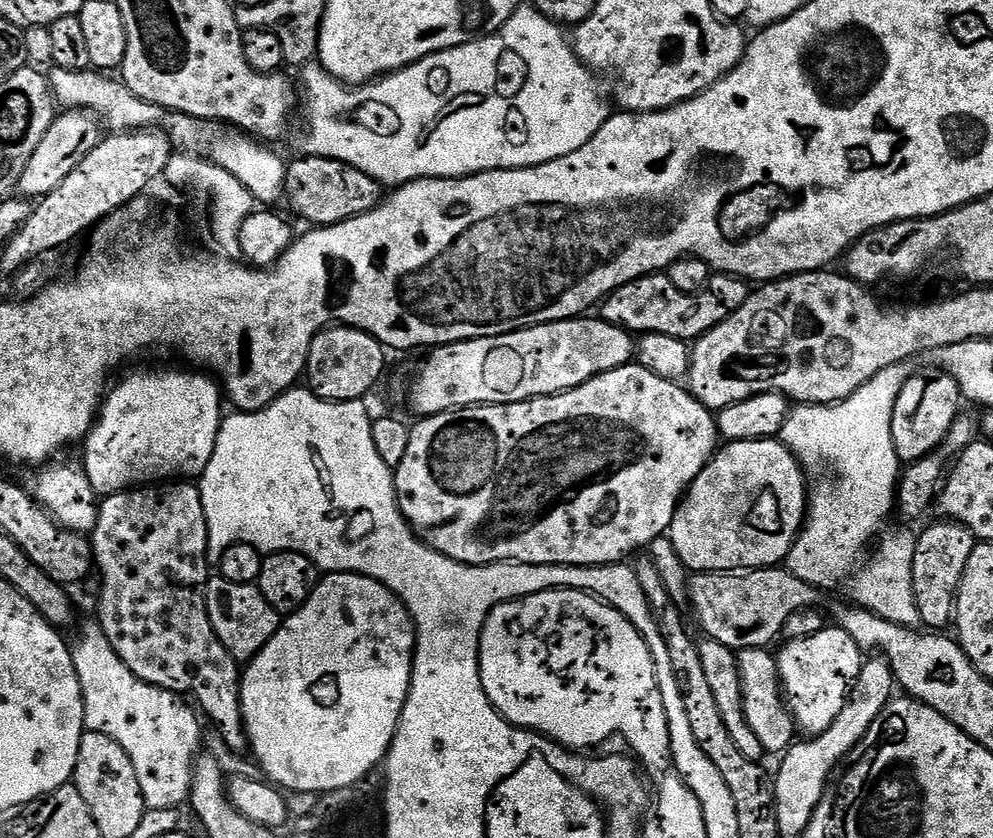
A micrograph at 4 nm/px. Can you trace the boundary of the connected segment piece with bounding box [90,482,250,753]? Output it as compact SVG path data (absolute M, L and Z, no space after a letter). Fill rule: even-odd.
M157 482L105 496L99 506L98 522L90 539L98 576L100 572L98 622L106 638L110 638L110 646L142 682L191 697L206 720L208 715L209 722L220 731L225 746L232 752L247 753L250 745L240 701L242 668L214 634L204 598L210 565L206 510L202 510L199 487L192 482Z

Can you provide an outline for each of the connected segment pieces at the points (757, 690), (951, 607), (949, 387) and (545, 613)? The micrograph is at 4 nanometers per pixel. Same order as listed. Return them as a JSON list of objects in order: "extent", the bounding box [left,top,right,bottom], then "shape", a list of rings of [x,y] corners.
[{"extent":[736,648,798,754],"shape":[[[741,648],[736,652],[742,686],[742,710],[746,714],[746,722],[750,722],[750,730],[754,730],[758,742],[762,742],[765,753],[783,754],[797,739],[798,729],[780,687],[780,671],[776,665],[776,656],[770,653],[768,648]]]},{"extent":[912,518,977,630],"shape":[[[947,518],[932,524],[924,533],[916,536],[914,546],[914,570],[912,585],[914,586],[914,602],[918,606],[920,624],[928,630],[944,630],[953,623],[956,614],[956,592],[964,577],[966,566],[970,562],[970,554],[974,554],[977,546],[976,535],[965,526]]]},{"extent":[892,370,962,466],"shape":[[[932,370],[929,373],[929,376],[911,376],[906,386],[902,386],[898,402],[894,402],[892,441],[901,465],[904,466],[933,455],[943,445],[957,416],[962,412],[958,382],[954,382],[954,378],[943,370]]]},{"extent":[480,588,672,772],"shape":[[[554,588],[536,592],[530,598],[530,604],[536,607],[536,613],[533,616],[504,617],[505,609],[503,607],[495,608],[489,614],[487,622],[484,623],[484,629],[480,631],[480,677],[482,678],[482,686],[496,711],[508,723],[515,724],[517,728],[523,728],[529,732],[539,732],[540,735],[553,740],[555,744],[561,744],[573,750],[593,749],[590,747],[596,745],[597,742],[608,739],[610,734],[620,734],[621,738],[628,740],[629,746],[636,751],[634,756],[637,761],[649,760],[652,764],[657,763],[656,768],[660,772],[670,768],[672,743],[670,742],[669,722],[666,718],[665,702],[662,699],[661,688],[657,682],[652,652],[646,646],[644,636],[618,610],[614,610],[610,605],[596,599],[595,596],[589,593],[579,592],[577,588]]]}]

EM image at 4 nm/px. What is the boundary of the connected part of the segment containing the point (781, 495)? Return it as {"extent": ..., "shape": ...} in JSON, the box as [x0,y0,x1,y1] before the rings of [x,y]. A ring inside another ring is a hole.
{"extent":[670,439,807,573],"shape":[[[779,439],[733,440],[725,443],[702,474],[694,478],[676,507],[670,529],[674,550],[678,550],[678,558],[693,573],[771,568],[789,559],[792,544],[804,523],[807,502],[806,473]]]}

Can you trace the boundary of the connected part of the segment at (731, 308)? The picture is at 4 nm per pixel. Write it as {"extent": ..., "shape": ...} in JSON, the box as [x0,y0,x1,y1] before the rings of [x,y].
{"extent":[598,274,749,342],"shape":[[[653,274],[632,280],[605,296],[599,305],[598,316],[606,323],[633,334],[657,332],[685,342],[695,342],[714,326],[726,322],[726,318],[747,302],[749,295],[749,281],[739,276],[713,275],[701,292],[691,296],[674,286],[671,275]]]}

